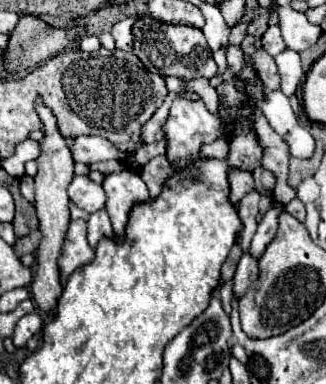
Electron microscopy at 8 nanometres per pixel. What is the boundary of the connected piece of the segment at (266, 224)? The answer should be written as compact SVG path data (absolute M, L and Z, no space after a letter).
M273 199L273 201L271 201L271 209L263 215L263 219L261 219L261 223L259 223L259 227L257 227L257 233L255 233L253 241L251 241L249 253L251 253L253 257L259 259L259 257L263 255L265 247L269 245L269 241L275 237L275 233L277 233L277 217L281 215L281 209L283 209L283 205Z

